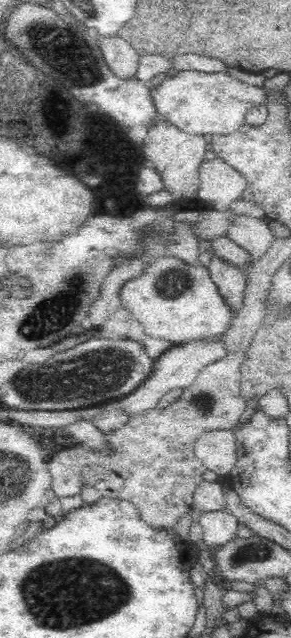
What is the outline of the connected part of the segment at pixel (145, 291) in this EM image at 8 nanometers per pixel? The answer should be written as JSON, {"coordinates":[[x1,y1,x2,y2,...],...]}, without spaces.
{"coordinates":[[176,255,158,257,143,275,125,283,121,301,141,320,148,335,169,339,171,343,223,335,236,314,234,304,222,294,209,267,201,265,199,260,187,263]]}

